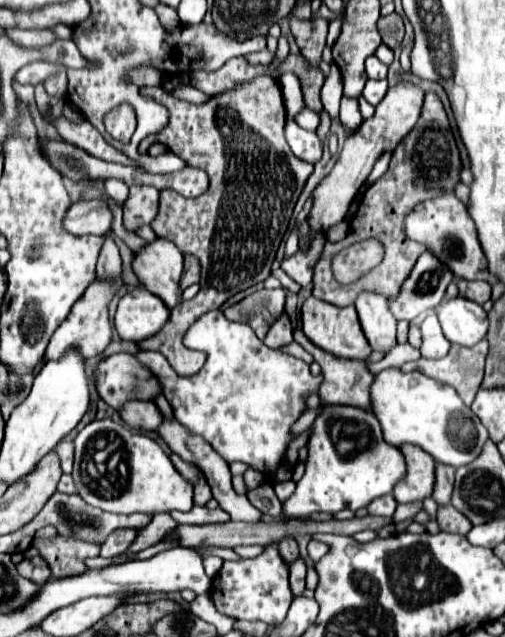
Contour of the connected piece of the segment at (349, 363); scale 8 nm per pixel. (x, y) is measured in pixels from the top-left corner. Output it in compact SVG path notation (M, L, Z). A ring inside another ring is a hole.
M302 330L296 332L296 342L306 348L314 360L320 364L320 374L322 374L322 384L318 388L318 396L322 404L348 404L348 406L358 406L370 410L370 382L374 380L372 374L366 368L364 360L344 360L338 356L332 356L330 352L314 346Z

